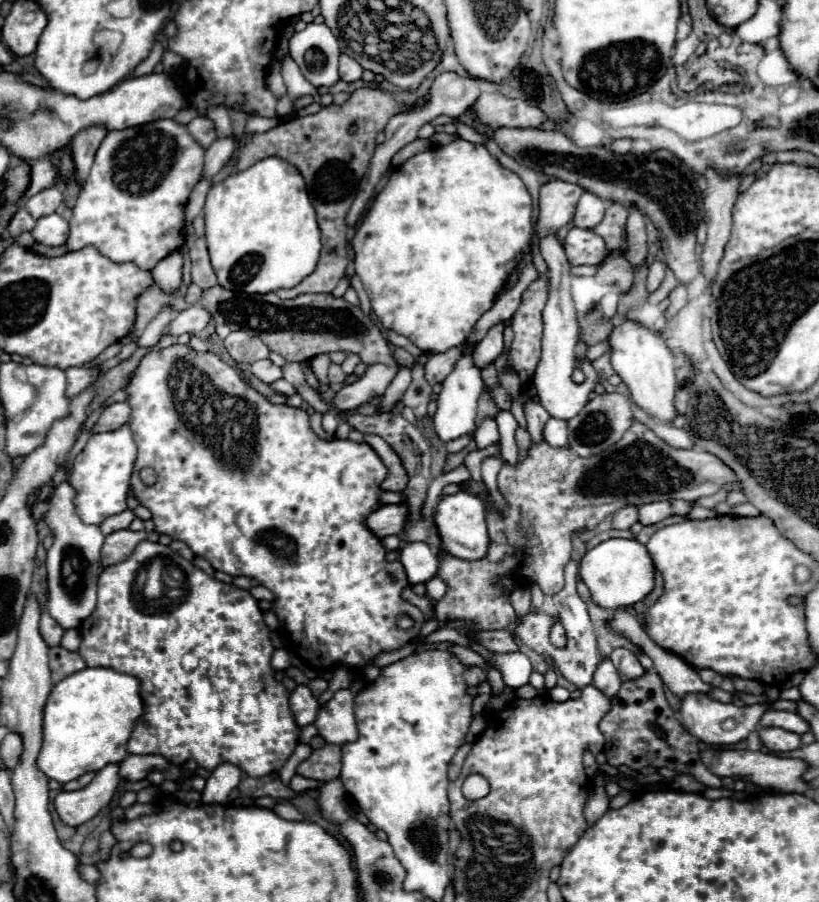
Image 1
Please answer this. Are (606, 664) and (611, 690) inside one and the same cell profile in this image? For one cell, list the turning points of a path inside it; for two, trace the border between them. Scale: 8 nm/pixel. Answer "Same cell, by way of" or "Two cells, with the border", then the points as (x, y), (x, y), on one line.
Same cell, by way of (610, 677)

